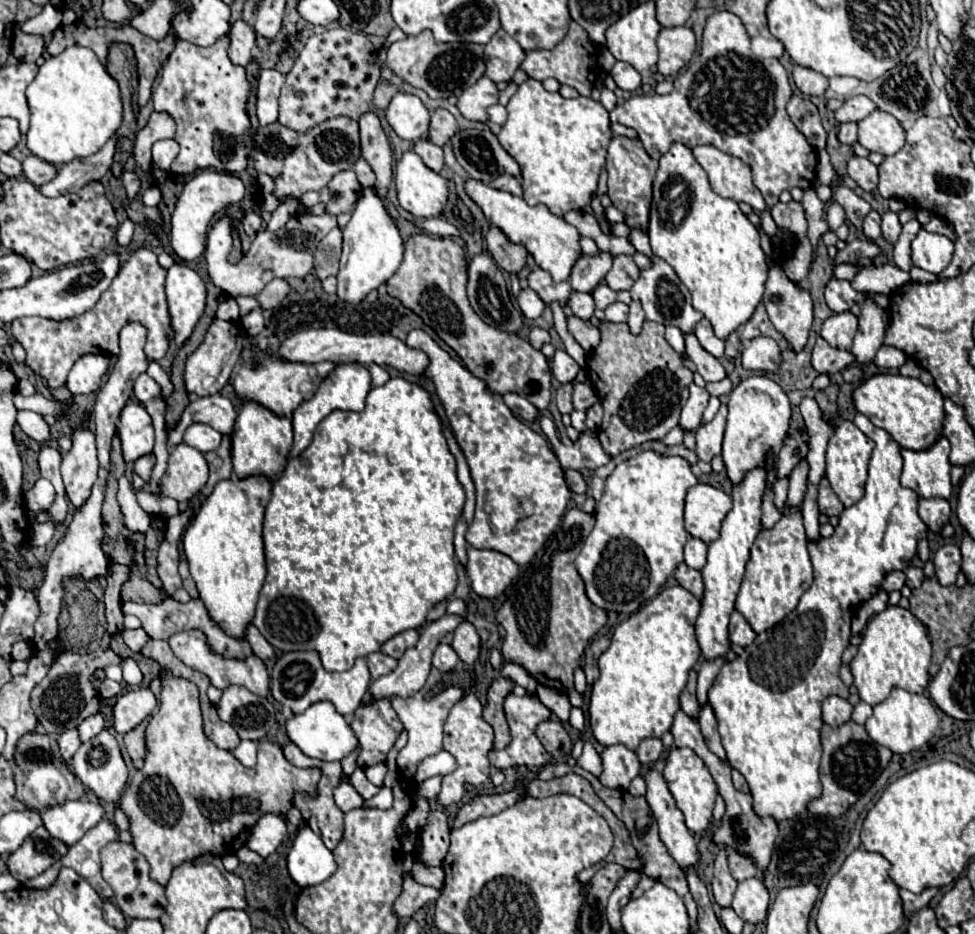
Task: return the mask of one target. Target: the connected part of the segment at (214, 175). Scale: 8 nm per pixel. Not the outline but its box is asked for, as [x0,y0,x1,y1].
[170,169,244,261]

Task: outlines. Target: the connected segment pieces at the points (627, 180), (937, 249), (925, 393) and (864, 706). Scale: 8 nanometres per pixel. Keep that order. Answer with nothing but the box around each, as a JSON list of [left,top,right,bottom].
[[606,135,658,231],[912,229,954,275],[852,375,946,451],[852,701,872,725]]

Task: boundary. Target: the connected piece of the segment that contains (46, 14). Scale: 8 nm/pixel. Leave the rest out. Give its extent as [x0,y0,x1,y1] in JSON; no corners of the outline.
[22,3,62,37]

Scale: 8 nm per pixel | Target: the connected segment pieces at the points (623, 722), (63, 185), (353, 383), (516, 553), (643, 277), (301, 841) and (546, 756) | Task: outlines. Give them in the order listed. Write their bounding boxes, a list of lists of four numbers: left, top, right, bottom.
[[590,585,700,751],[40,139,116,197],[290,365,372,457],[406,331,572,565],[630,257,702,333],[288,825,336,887],[488,693,552,769]]

